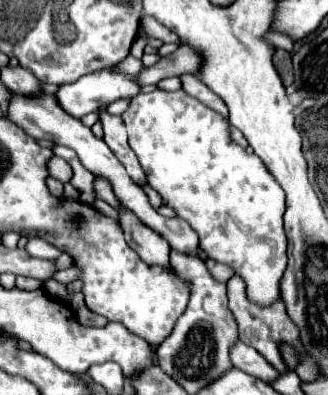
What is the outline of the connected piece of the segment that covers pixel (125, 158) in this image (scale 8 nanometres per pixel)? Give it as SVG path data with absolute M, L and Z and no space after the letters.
M107 111L101 113L101 125L105 131L103 141L109 145L109 149L115 153L115 157L125 165L127 173L137 181L137 183L145 183L145 175L141 171L141 165L137 163L137 157L133 155L129 143L127 143L127 131L125 131L125 123L121 117L111 115Z

